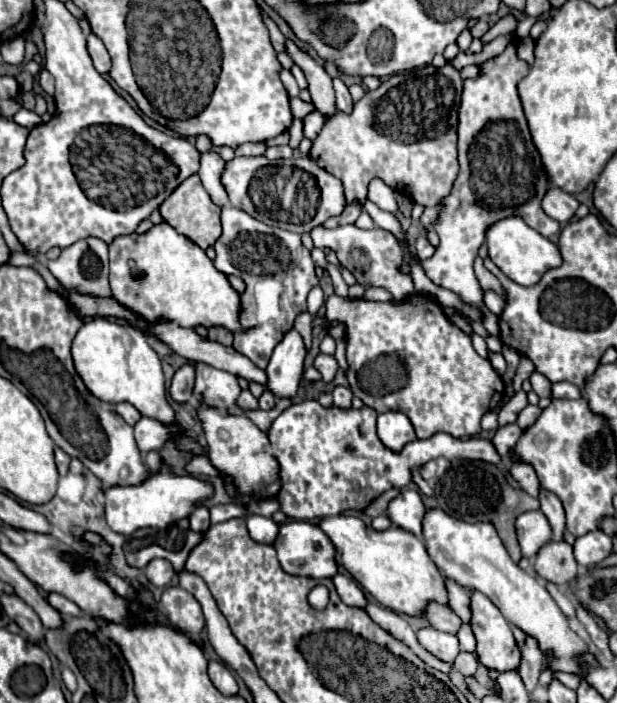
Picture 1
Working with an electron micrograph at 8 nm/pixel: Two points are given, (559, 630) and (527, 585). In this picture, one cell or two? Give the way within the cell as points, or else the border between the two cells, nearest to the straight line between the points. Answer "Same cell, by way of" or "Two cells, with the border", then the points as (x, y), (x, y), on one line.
Same cell, by way of (548, 617)

